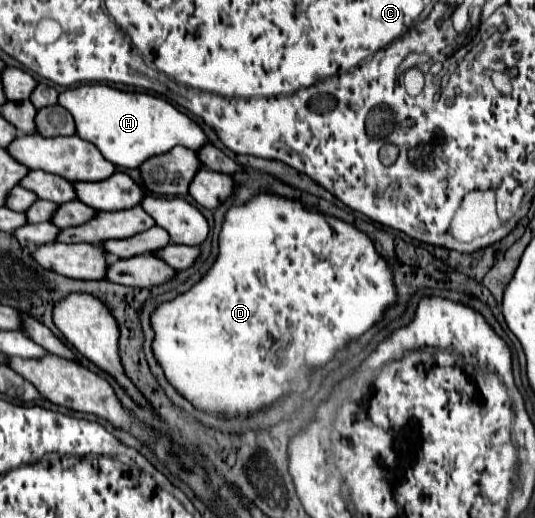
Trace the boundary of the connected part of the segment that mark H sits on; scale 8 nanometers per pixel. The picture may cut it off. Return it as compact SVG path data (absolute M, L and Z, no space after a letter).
M82 85L60 93L58 103L72 113L76 135L94 143L110 163L122 169L136 169L146 159L168 153L176 145L198 151L210 143L196 121L166 99L147 92L120 91L110 85Z

